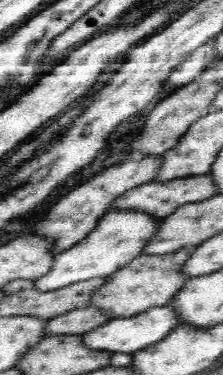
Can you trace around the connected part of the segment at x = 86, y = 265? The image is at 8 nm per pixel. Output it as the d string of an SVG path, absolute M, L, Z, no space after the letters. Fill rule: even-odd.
M109 210L79 243L55 255L51 271L34 279L34 288L37 291L53 291L77 281L101 277L105 279L141 256L144 244L156 231L157 220L154 216L137 210Z

